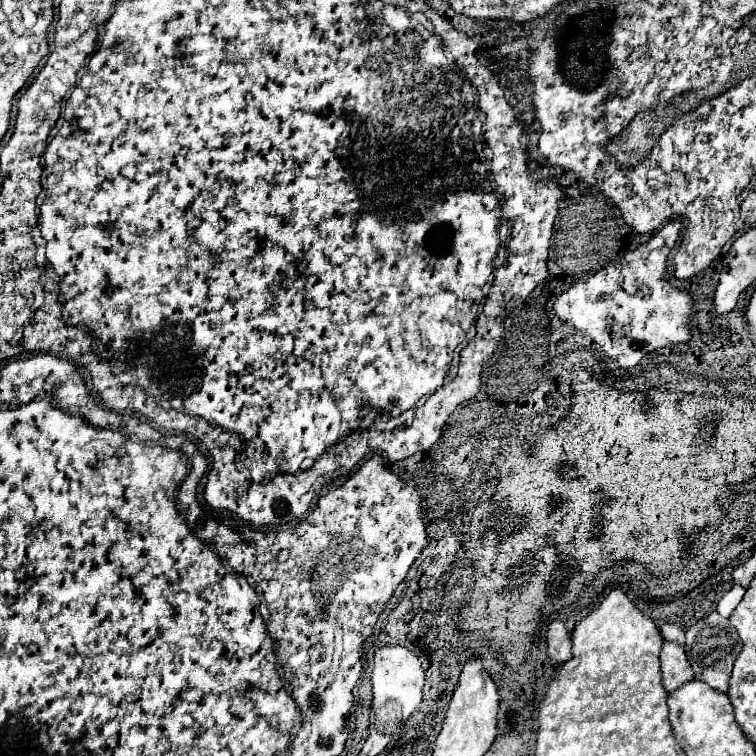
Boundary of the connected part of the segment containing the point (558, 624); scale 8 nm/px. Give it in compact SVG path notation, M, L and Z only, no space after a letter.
M554 621L548 629L548 637L546 637L546 643L548 643L548 655L550 659L558 665L566 663L572 659L572 641L568 637L568 631L564 627L562 621Z

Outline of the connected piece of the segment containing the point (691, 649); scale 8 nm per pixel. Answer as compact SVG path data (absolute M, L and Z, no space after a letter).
M716 611L686 629L686 655L696 673L696 679L708 683L716 691L722 691L722 693L728 691L728 681L740 649L742 649L742 641L736 629L728 619L720 617Z

